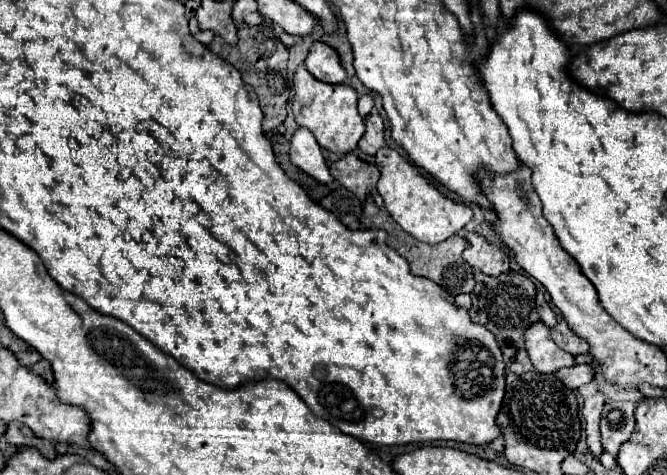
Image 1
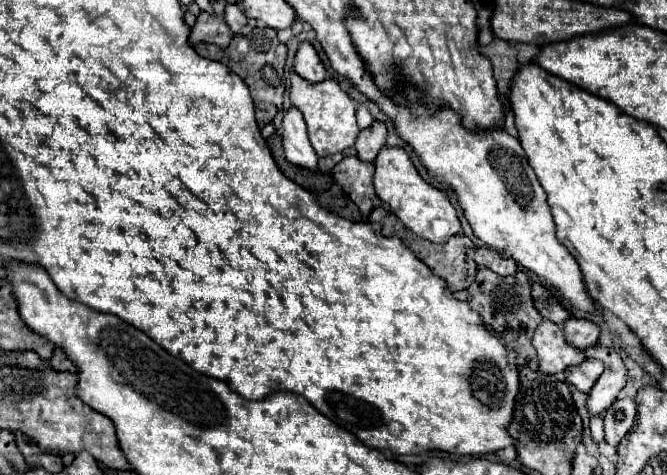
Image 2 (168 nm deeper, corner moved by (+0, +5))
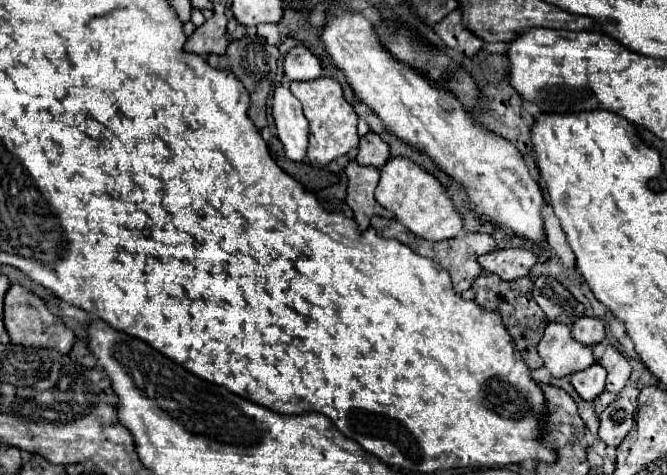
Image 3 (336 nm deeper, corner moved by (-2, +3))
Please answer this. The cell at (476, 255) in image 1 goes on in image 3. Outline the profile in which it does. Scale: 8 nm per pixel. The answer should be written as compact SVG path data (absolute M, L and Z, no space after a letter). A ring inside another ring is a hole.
M504 248L504 250L482 254L478 258L478 264L486 272L498 274L502 280L516 280L528 276L530 270L536 266L536 262L538 256L526 248Z

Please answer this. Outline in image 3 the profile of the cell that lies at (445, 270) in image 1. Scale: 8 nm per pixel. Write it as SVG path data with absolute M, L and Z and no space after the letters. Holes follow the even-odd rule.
M382 218L382 226L374 226L376 232L380 236L386 236L386 238L396 238L398 242L406 244L412 252L420 254L420 256L426 256L426 258L432 258L434 262L442 264L444 268L448 268L450 276L452 276L452 284L454 284L454 290L460 294L464 290L468 290L474 282L474 278L478 278L482 274L482 268L478 264L478 256L484 254L484 252L490 252L490 250L496 250L496 240L490 236L490 234L464 234L464 236L458 236L458 238L450 238L450 240L444 240L444 242L428 242L428 240L422 240L418 236L414 236L410 230L406 230L400 222L396 220L386 220Z

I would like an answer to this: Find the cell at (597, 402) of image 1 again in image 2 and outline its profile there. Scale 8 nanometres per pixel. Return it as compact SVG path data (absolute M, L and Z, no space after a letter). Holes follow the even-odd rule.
M592 346L586 350L586 358L596 358L604 362L604 372L588 392L586 408L590 418L602 416L608 406L616 400L618 392L626 384L626 366L620 358L620 354L612 348L602 348L602 346Z

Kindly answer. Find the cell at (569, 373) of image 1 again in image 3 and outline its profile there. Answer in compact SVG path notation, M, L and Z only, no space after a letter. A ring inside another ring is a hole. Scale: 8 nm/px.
M592 364L590 368L572 374L570 376L570 384L576 388L576 392L580 394L582 400L596 400L606 386L606 370L600 364Z

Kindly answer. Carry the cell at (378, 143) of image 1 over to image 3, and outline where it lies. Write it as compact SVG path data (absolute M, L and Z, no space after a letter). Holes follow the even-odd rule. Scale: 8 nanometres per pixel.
M368 132L364 138L360 138L358 156L356 156L358 164L382 168L388 158L390 158L390 146L378 134Z

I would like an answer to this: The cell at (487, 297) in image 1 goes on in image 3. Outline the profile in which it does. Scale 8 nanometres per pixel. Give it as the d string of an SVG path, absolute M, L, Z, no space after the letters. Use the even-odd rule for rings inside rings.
M482 272L474 284L472 284L472 290L476 294L476 302L478 306L482 306L484 310L490 310L490 312L498 312L504 320L504 326L506 330L510 332L510 336L514 338L516 342L516 348L520 350L524 362L528 364L530 370L536 370L542 366L542 358L538 356L536 352L536 346L544 334L544 328L548 324L544 312L540 310L540 306L534 302L532 298L532 282L530 278L518 278L518 280L512 280L512 282L506 282L502 278L498 278L496 274L490 274L490 272Z

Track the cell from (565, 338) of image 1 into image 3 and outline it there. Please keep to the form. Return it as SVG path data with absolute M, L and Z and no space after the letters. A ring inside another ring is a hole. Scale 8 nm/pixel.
M582 316L574 328L572 328L572 336L586 344L586 346L594 346L598 342L604 340L604 322L600 318L588 318L588 316Z

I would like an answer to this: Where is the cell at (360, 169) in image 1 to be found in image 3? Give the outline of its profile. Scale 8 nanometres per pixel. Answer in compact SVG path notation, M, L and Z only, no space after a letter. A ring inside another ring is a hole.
M350 162L346 166L348 176L348 196L346 204L354 212L354 220L360 230L366 230L370 226L370 218L380 214L386 216L386 208L382 208L374 200L374 188L378 184L378 170L374 166L362 166L358 162Z

